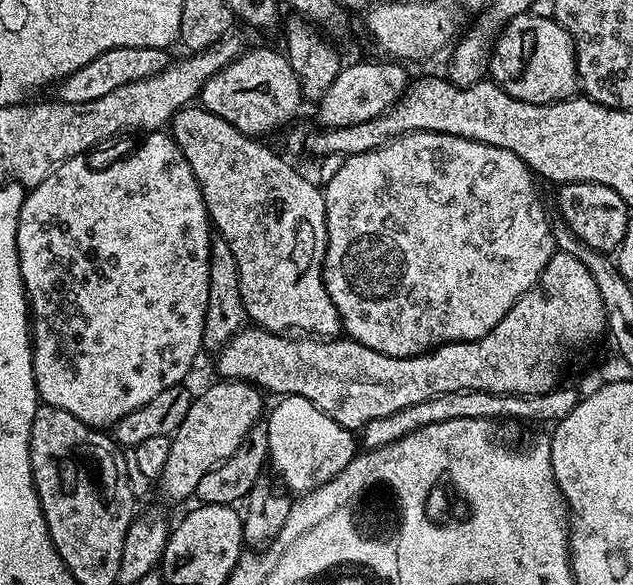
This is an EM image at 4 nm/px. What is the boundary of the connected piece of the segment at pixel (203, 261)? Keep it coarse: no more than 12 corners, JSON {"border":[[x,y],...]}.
{"border":[[169,132],[69,157],[16,227],[45,404],[99,431],[204,349]]}

